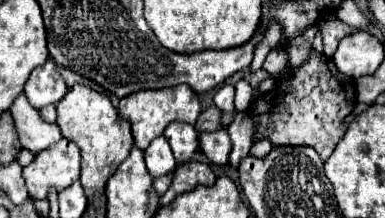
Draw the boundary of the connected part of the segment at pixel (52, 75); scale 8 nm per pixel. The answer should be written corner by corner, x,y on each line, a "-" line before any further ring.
46,60
46,64
38,66
24,86
24,94
34,108
58,104
66,92
68,88
64,84
64,78
60,76
60,70
52,60

